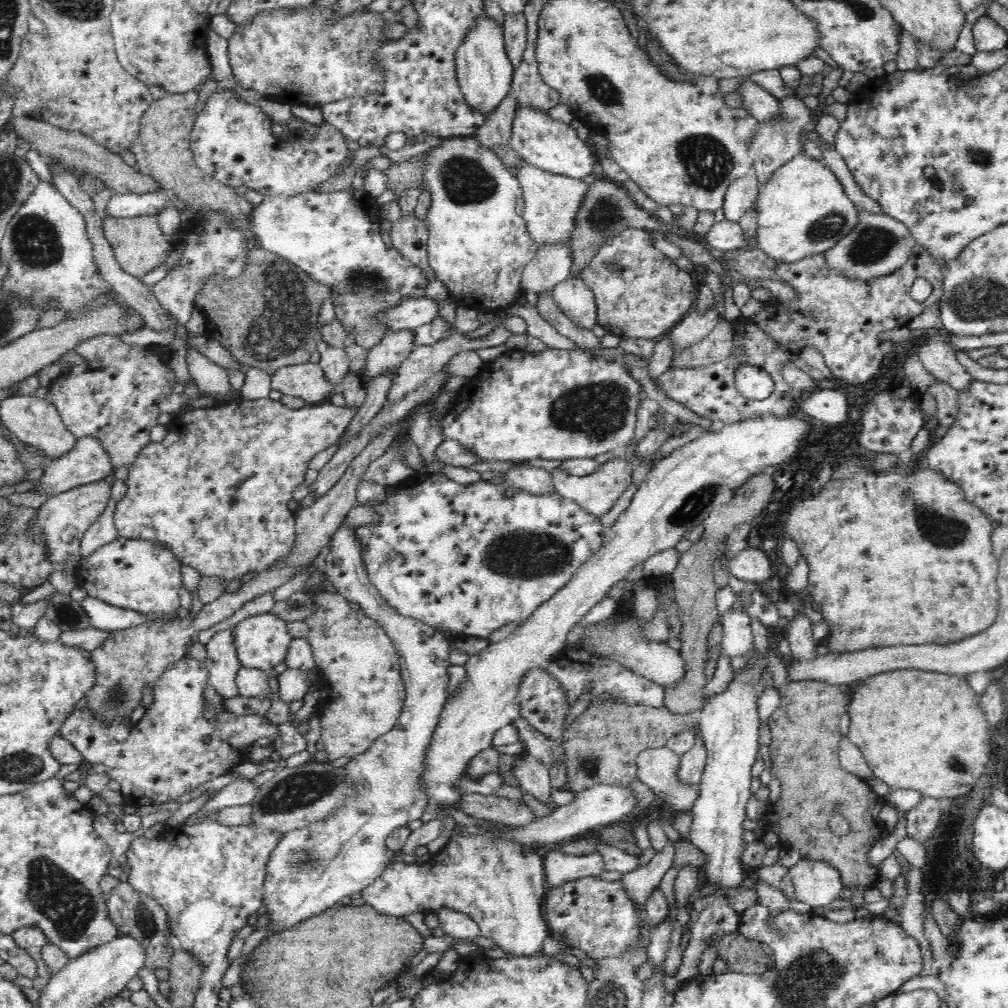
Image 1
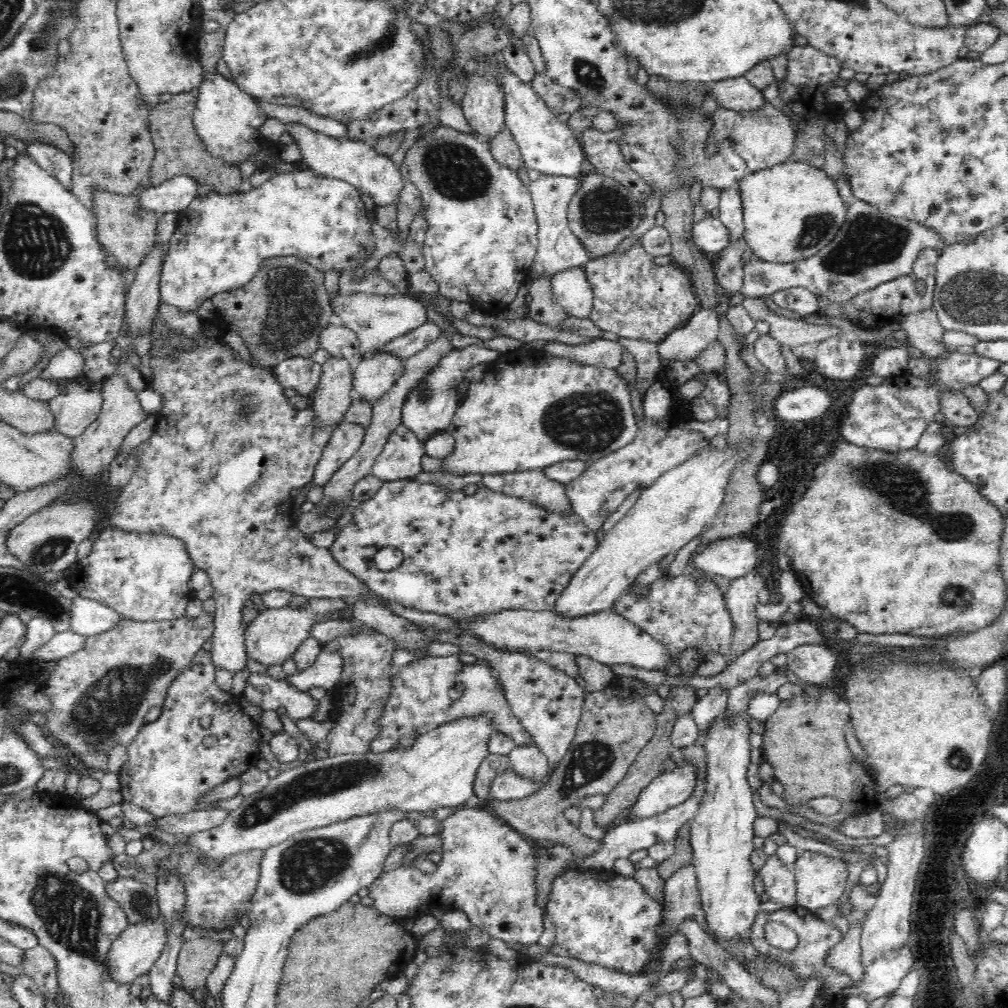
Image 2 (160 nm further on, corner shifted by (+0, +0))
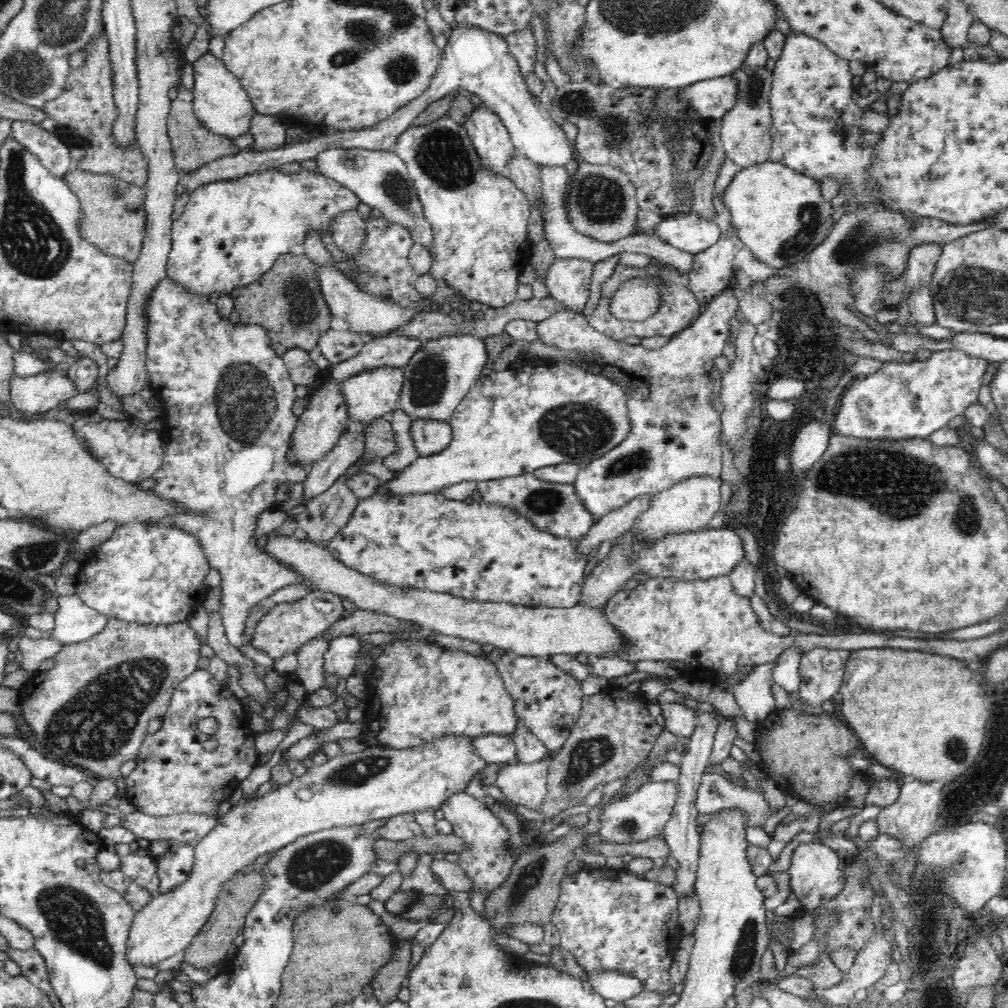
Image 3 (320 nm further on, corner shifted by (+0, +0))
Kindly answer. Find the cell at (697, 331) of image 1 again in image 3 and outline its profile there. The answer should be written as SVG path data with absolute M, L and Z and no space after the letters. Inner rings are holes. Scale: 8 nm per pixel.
M731 290L722 291L697 319L656 350L610 338L596 330L582 314L568 309L557 310L535 322L537 337L542 342L564 350L596 353L601 362L595 371L622 386L629 398L630 435L616 449L587 464L572 484L593 524L633 498L656 494L690 475L720 477L721 413L711 402L714 384L704 365L722 355L730 320L738 306Z

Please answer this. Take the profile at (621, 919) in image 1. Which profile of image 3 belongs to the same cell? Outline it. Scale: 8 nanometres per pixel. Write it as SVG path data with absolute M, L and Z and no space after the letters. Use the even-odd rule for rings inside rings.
M605 866L565 875L560 889L551 923L559 931L559 946L572 952L586 972L617 970L642 980L645 990L670 992L670 967L682 936L679 901L671 886Z

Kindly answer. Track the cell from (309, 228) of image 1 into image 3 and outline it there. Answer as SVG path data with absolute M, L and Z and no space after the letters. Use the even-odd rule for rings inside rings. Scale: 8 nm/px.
M270 169L206 184L188 196L182 216L173 220L167 277L191 296L210 296L214 292L230 295L235 289L256 282L279 256L299 250L310 232L320 236L332 232L340 214L358 209L360 201L348 187L305 169L290 174Z

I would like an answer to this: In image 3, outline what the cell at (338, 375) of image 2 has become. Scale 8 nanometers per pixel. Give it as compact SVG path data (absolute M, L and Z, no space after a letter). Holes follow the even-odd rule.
M329 378L319 384L319 387L318 392L312 394L308 409L298 418L299 426L293 437L293 450L287 455L289 462L306 465L308 470L313 462L320 460L326 452L336 446L338 438L349 427L349 409L342 383Z

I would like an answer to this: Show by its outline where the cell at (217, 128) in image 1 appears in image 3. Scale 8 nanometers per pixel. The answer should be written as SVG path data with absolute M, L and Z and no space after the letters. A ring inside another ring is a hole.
M208 51L193 63L193 74L195 76L192 89L193 109L196 118L204 125L204 128L212 134L229 139L250 133L252 118L259 112L256 111L254 103L250 100L241 82L229 72L223 61Z

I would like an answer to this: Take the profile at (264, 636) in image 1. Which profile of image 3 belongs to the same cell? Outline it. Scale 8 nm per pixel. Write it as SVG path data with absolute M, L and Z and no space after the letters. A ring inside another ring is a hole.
M320 589L306 593L294 602L280 602L280 604L271 605L269 611L257 622L250 643L256 650L266 652L266 656L272 660L297 654L297 651L309 640L323 634L341 618L342 612L344 612L342 600L337 594Z

